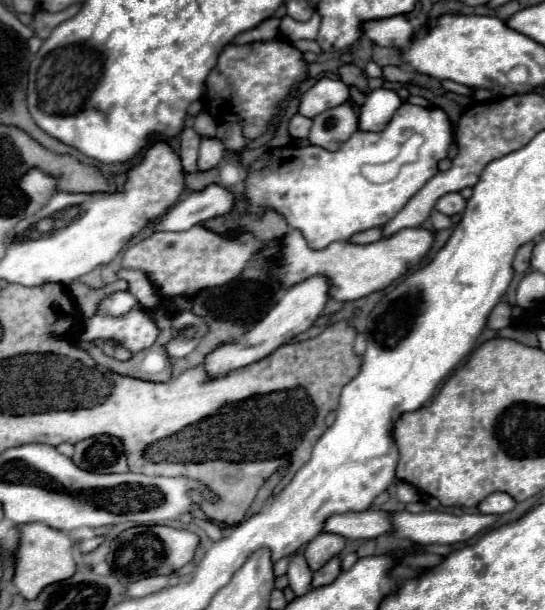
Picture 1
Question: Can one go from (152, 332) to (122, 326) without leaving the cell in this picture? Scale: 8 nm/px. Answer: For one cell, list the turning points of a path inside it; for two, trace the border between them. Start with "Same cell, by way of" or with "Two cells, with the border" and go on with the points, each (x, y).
Same cell, by way of (146, 326)

